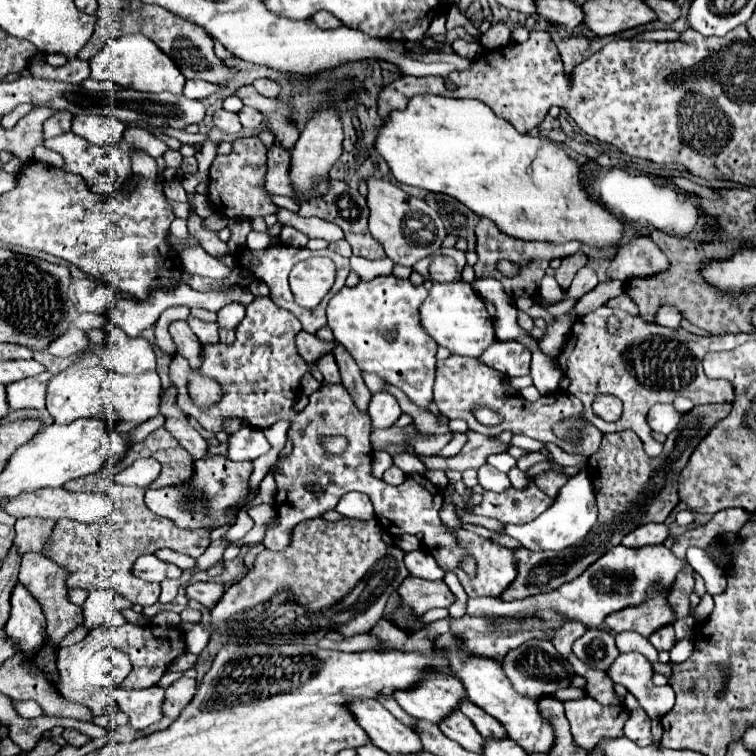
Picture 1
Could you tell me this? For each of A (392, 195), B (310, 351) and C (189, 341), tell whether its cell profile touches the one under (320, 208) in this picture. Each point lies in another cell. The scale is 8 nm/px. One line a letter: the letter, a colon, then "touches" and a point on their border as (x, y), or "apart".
A: touches (369, 230)
B: apart
C: apart

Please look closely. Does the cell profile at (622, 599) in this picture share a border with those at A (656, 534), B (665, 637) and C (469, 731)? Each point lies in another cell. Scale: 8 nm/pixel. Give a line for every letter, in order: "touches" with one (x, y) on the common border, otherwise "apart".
A: touches (640, 546)
B: apart
C: apart

